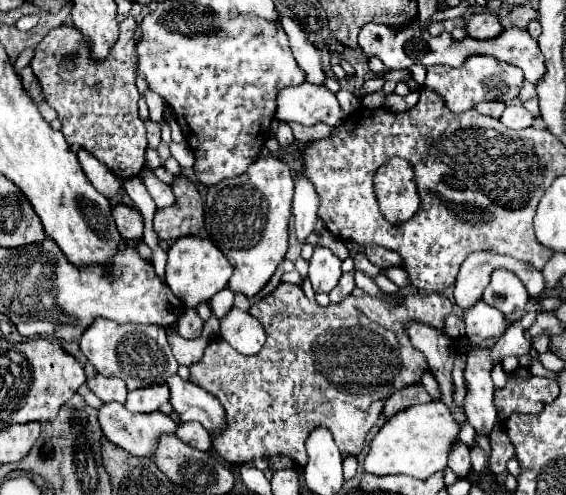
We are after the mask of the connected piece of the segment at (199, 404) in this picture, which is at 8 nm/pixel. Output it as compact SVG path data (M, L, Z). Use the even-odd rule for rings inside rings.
M180 375L170 377L168 387L170 387L170 403L182 423L198 421L210 435L228 429L226 411L214 395L194 385L192 381L180 379Z

